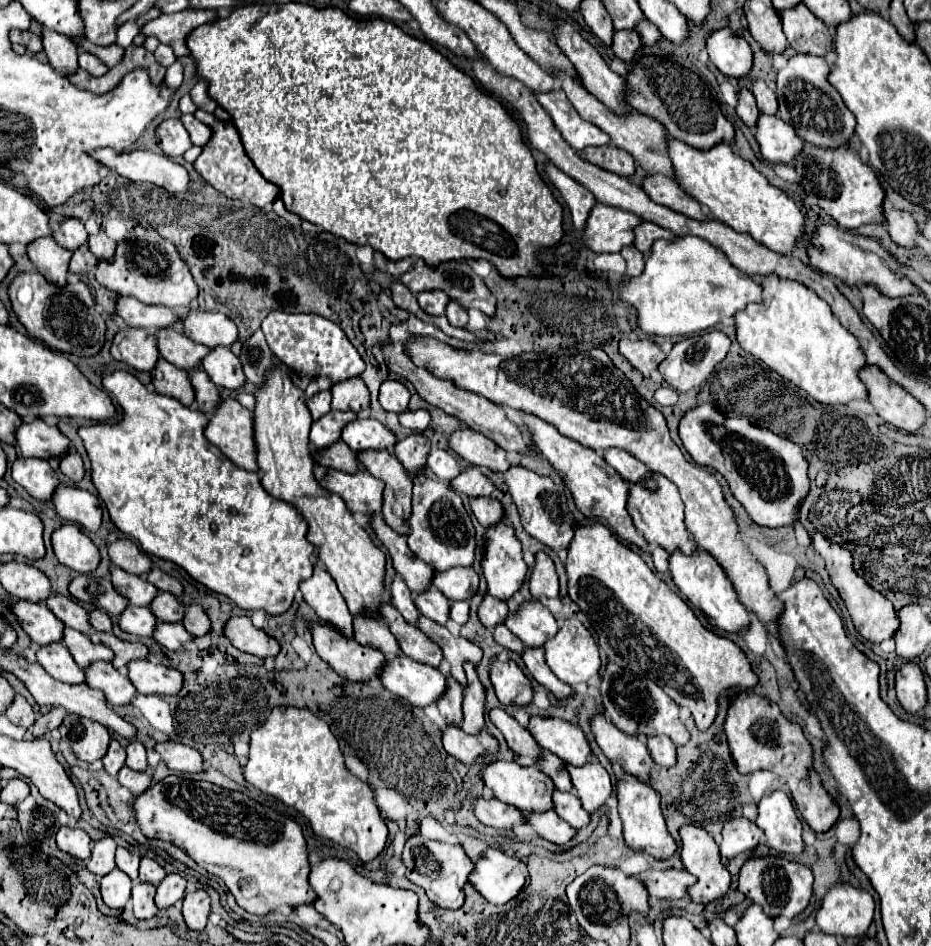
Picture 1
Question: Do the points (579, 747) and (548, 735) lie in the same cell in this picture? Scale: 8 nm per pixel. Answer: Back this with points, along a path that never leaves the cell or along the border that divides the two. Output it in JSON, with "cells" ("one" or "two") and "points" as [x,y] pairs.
{"cells":"one","points":[[564,735]]}

